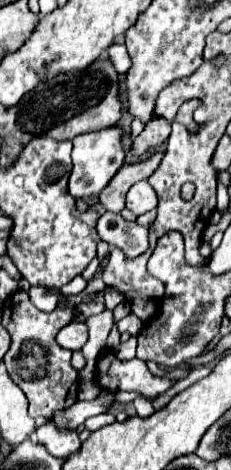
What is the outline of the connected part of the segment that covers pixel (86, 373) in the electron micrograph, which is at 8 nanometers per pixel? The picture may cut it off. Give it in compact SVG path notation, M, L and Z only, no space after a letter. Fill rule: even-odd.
M103 310L97 316L91 316L85 320L87 328L89 328L89 340L87 344L81 348L83 356L85 356L85 366L79 374L79 382L87 382L91 378L95 378L95 358L99 356L99 352L105 348L107 336L113 328L113 314L111 310Z

